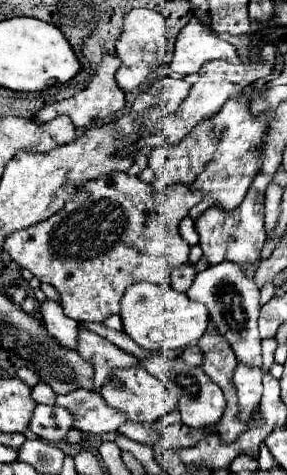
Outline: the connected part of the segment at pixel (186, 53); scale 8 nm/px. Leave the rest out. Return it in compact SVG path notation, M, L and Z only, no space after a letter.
M199 18L189 20L189 24L177 34L175 54L171 62L173 72L187 76L191 72L197 72L203 62L217 58L237 62L235 46L213 34L211 28Z

